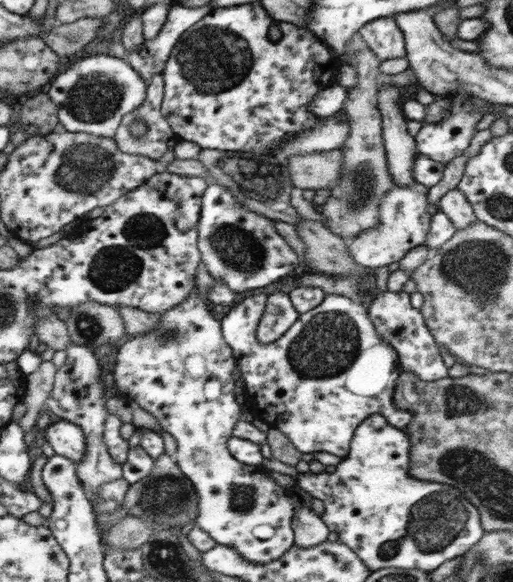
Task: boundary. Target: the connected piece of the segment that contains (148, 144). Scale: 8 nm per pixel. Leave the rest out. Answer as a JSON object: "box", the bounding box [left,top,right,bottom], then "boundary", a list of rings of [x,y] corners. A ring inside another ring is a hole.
{"box":[112,74,180,161],"boundary":[[[157,74],[147,81],[145,101],[133,113],[122,119],[117,133],[113,135],[112,138],[117,142],[119,150],[159,161],[167,150],[172,150],[173,146],[180,141],[159,113],[162,99],[163,80],[162,75]],[[133,121],[145,123],[147,131],[143,136],[131,137],[129,124]]]}

